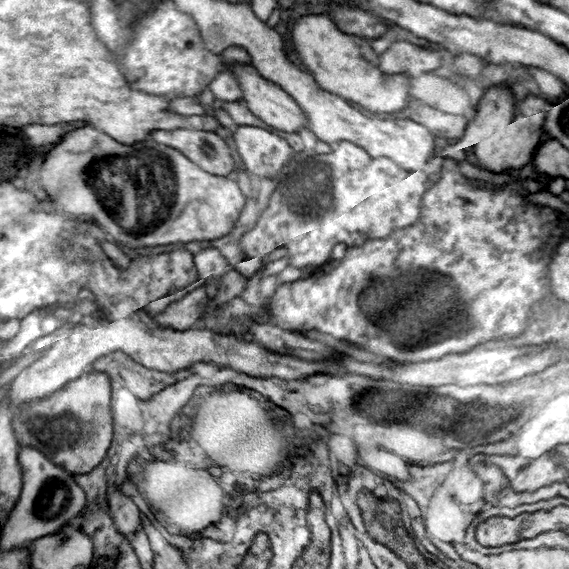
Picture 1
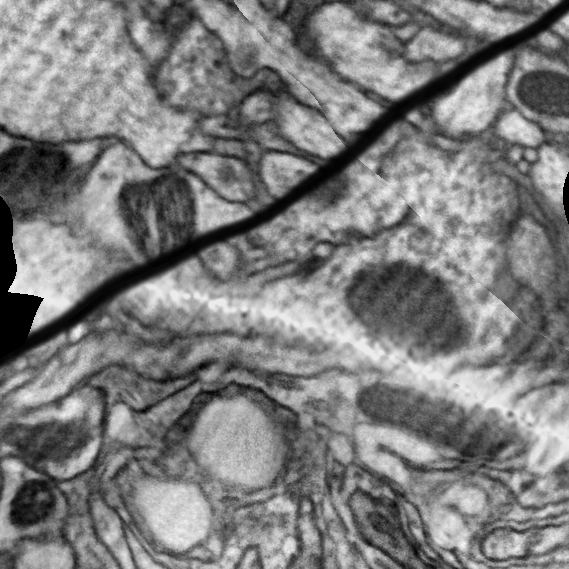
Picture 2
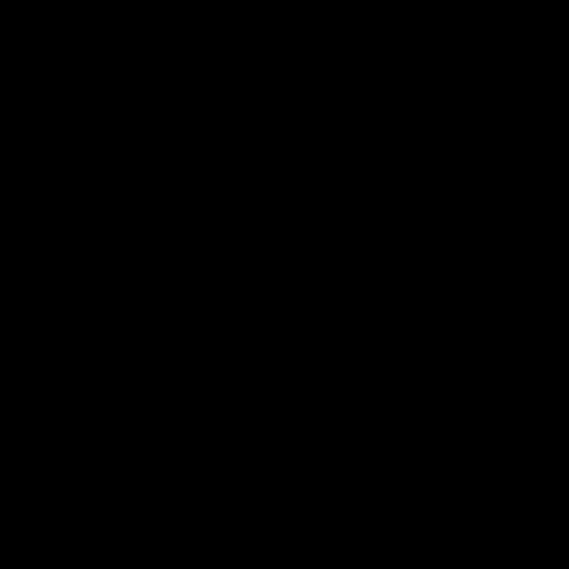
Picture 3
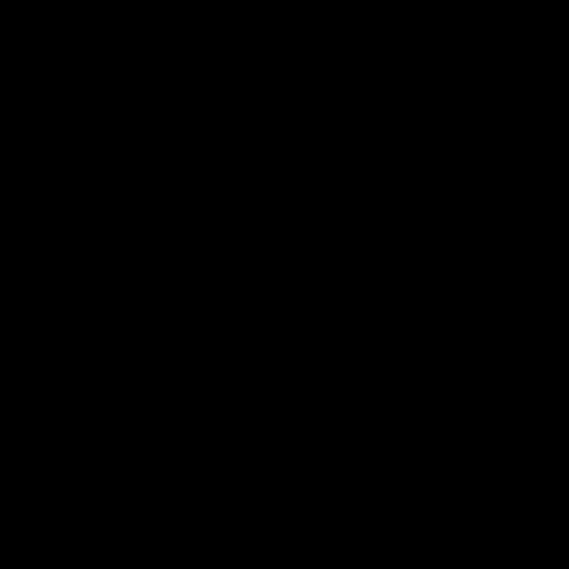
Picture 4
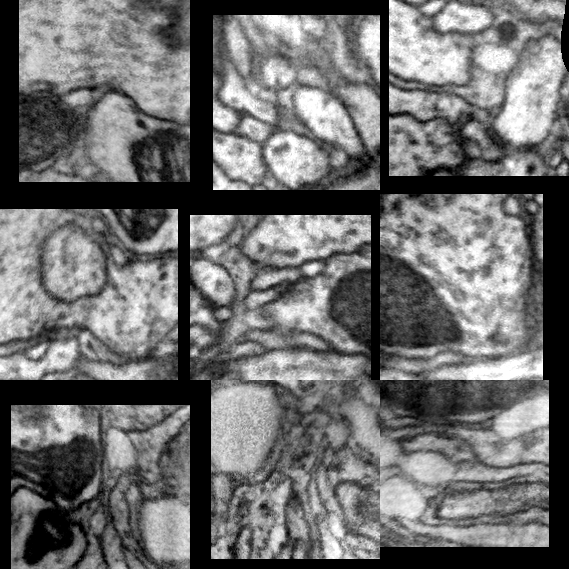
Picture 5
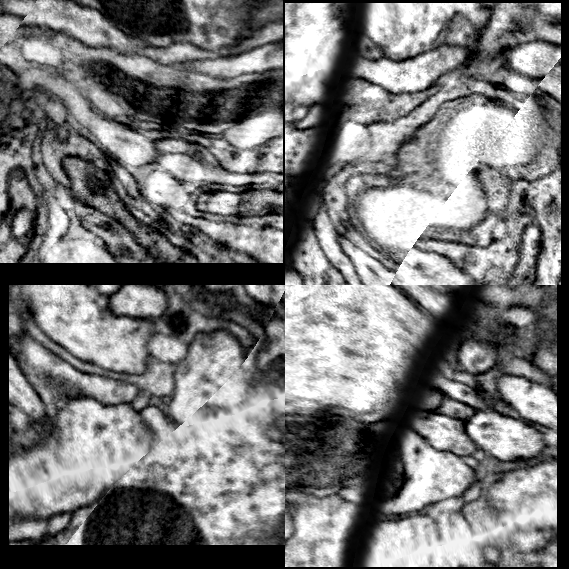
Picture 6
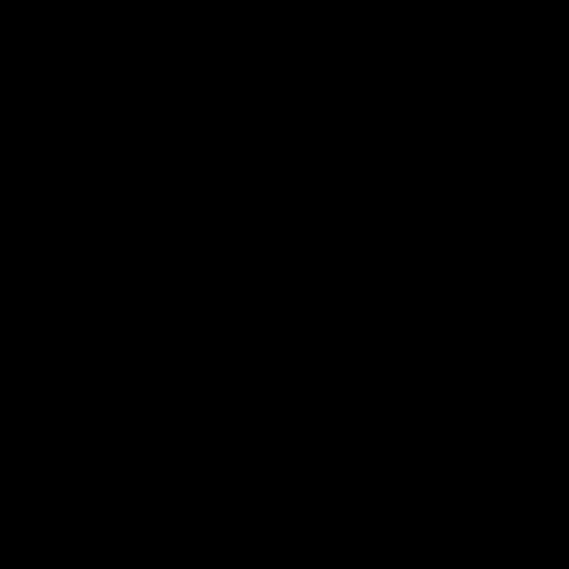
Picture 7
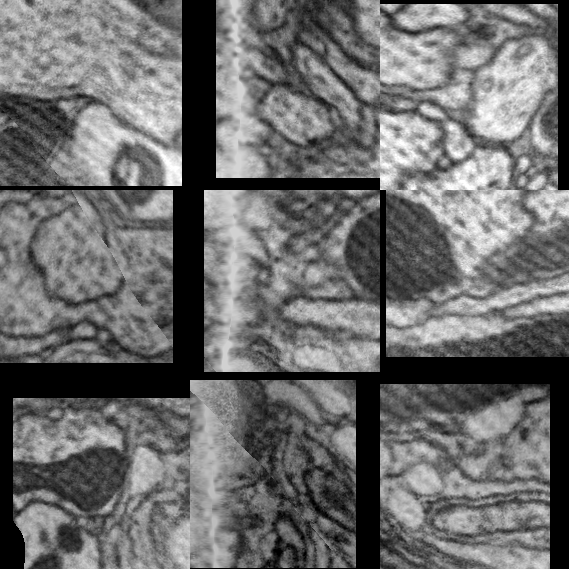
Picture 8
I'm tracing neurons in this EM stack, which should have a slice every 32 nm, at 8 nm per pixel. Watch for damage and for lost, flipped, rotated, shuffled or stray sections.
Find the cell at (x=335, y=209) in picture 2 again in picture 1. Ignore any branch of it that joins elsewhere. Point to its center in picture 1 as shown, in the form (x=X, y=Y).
(x=332, y=202)

